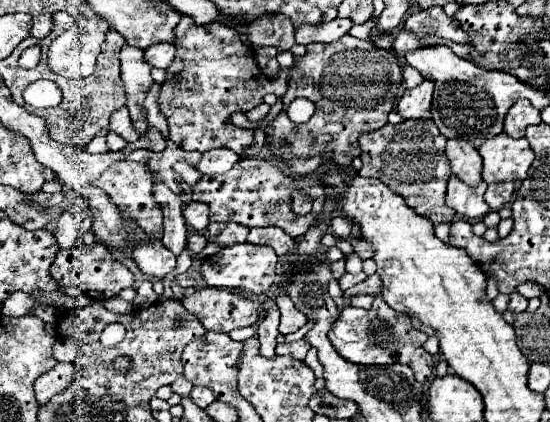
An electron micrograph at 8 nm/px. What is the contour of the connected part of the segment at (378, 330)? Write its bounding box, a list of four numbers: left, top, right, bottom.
[328,273,434,383]

